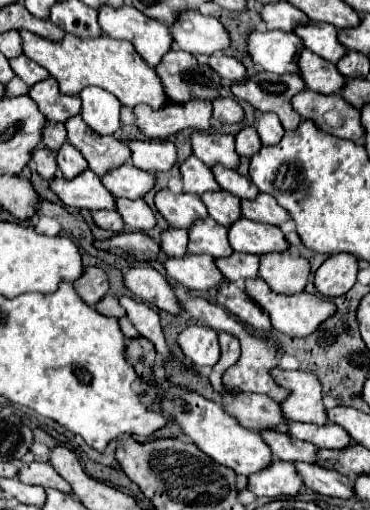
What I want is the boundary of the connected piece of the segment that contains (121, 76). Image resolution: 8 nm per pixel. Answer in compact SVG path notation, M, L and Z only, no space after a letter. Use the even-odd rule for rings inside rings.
M23 29L19 33L23 39L23 53L29 59L41 63L49 71L49 75L57 79L59 89L65 95L73 95L87 85L95 85L113 93L127 107L135 107L143 103L155 109L155 107L163 107L167 101L159 75L141 59L141 55L137 55L135 47L129 41L111 39L107 35L81 39L71 33L65 33L61 41L49 41L45 37L39 37Z

